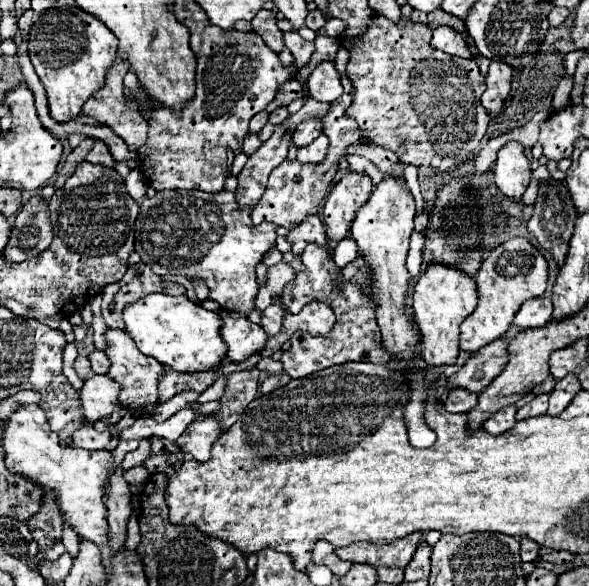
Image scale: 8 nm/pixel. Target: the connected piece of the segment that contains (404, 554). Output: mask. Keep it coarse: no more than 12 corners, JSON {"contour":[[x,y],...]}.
{"contour":[[412,532],[390,544],[354,542],[336,556],[370,566],[404,568],[422,540]]}

